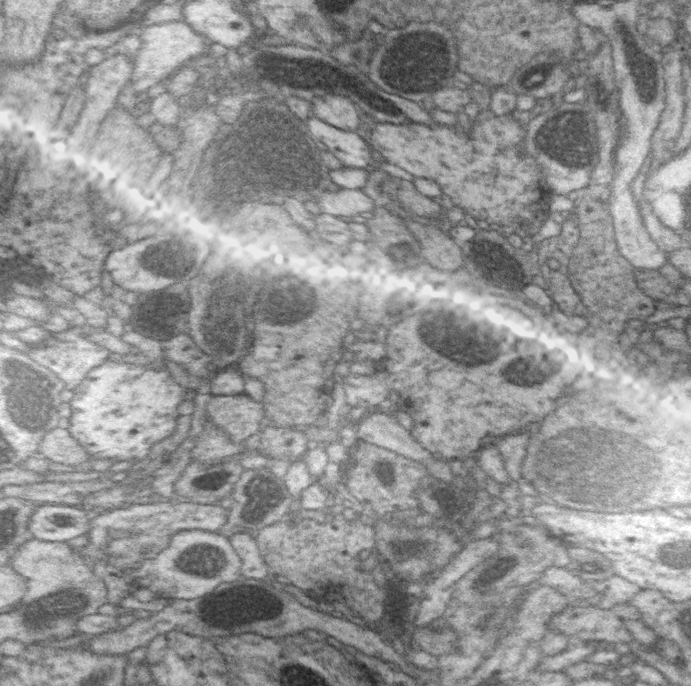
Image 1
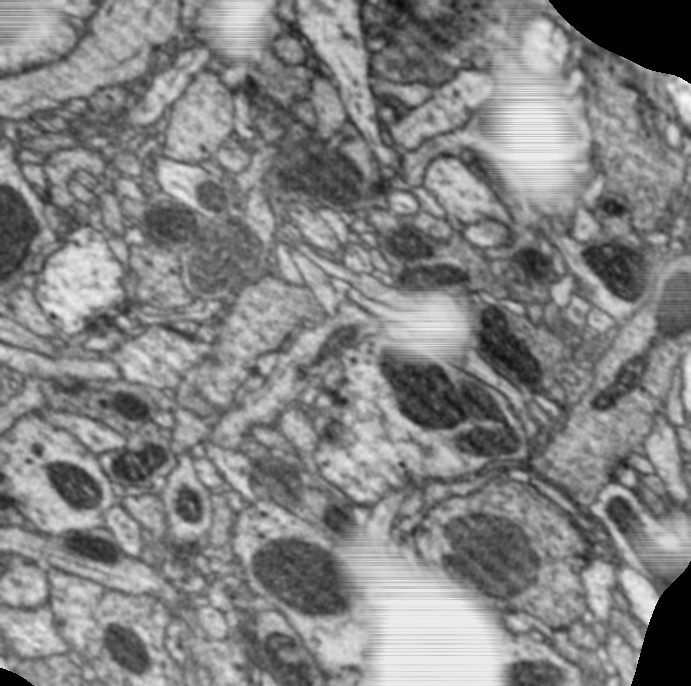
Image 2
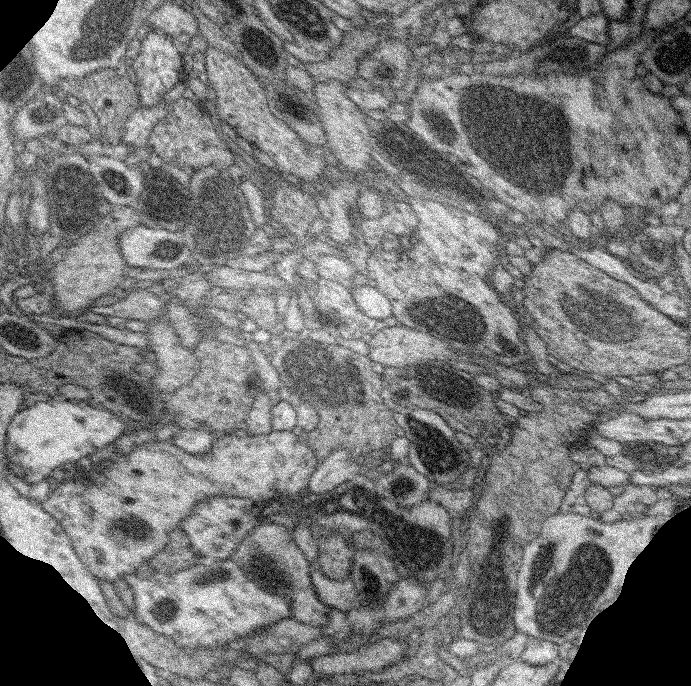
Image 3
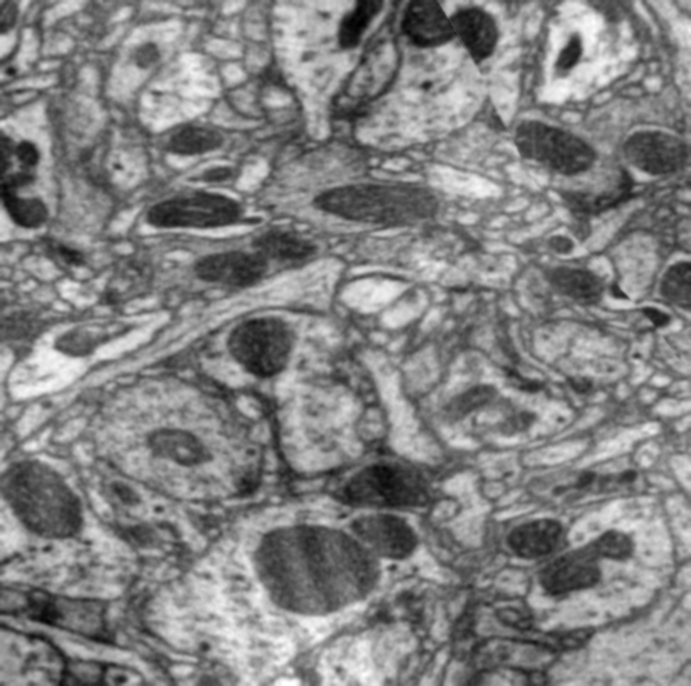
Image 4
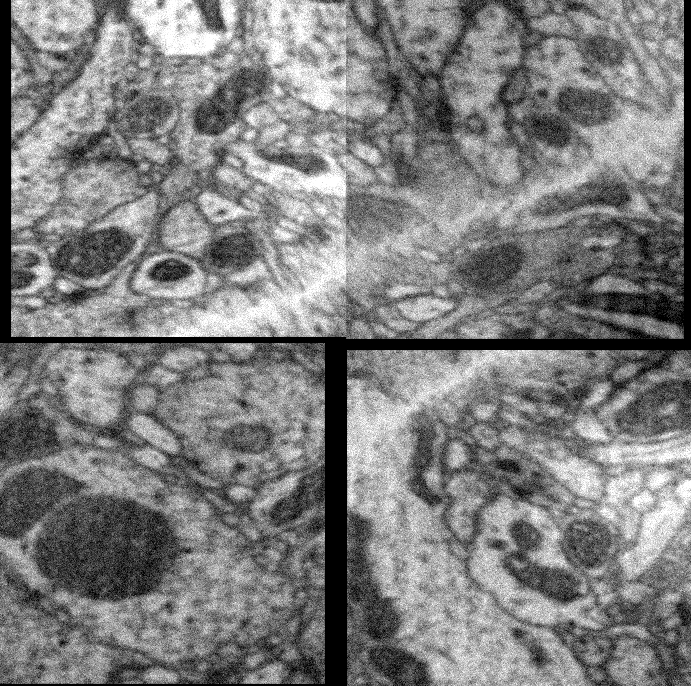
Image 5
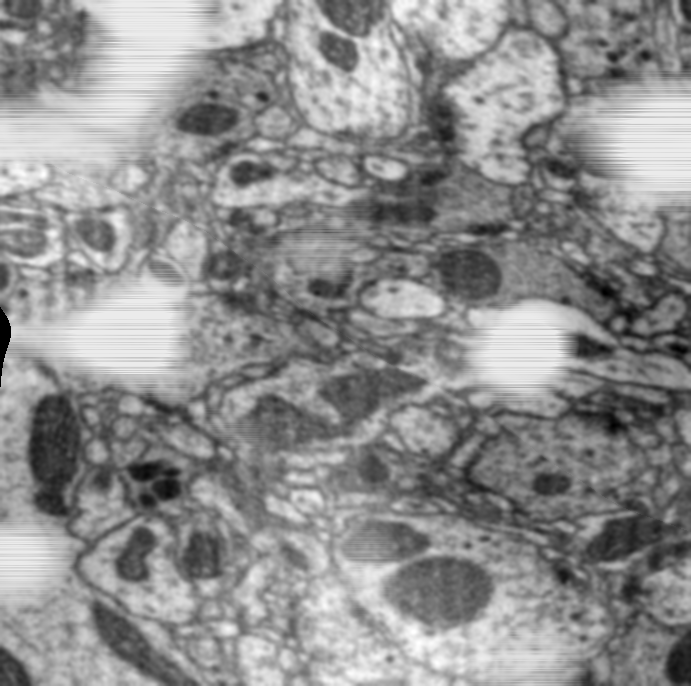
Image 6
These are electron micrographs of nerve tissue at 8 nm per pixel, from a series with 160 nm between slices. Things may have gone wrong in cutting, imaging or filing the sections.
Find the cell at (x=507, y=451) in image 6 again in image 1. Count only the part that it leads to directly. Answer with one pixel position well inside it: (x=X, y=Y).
(x=614, y=454)

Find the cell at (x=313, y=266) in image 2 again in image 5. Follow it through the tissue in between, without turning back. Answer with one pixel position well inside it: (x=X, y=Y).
(x=390, y=318)

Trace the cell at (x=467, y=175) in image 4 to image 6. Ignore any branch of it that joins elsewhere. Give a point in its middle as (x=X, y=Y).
(x=241, y=181)

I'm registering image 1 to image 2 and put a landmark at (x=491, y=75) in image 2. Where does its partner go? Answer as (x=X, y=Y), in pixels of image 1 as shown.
(x=378, y=27)

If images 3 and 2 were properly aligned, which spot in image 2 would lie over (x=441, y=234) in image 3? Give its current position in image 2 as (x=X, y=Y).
(x=347, y=448)

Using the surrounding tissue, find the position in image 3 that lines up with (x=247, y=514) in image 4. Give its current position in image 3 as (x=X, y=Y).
(x=555, y=225)

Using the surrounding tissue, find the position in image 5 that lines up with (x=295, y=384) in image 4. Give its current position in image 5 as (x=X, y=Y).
(x=125, y=347)

